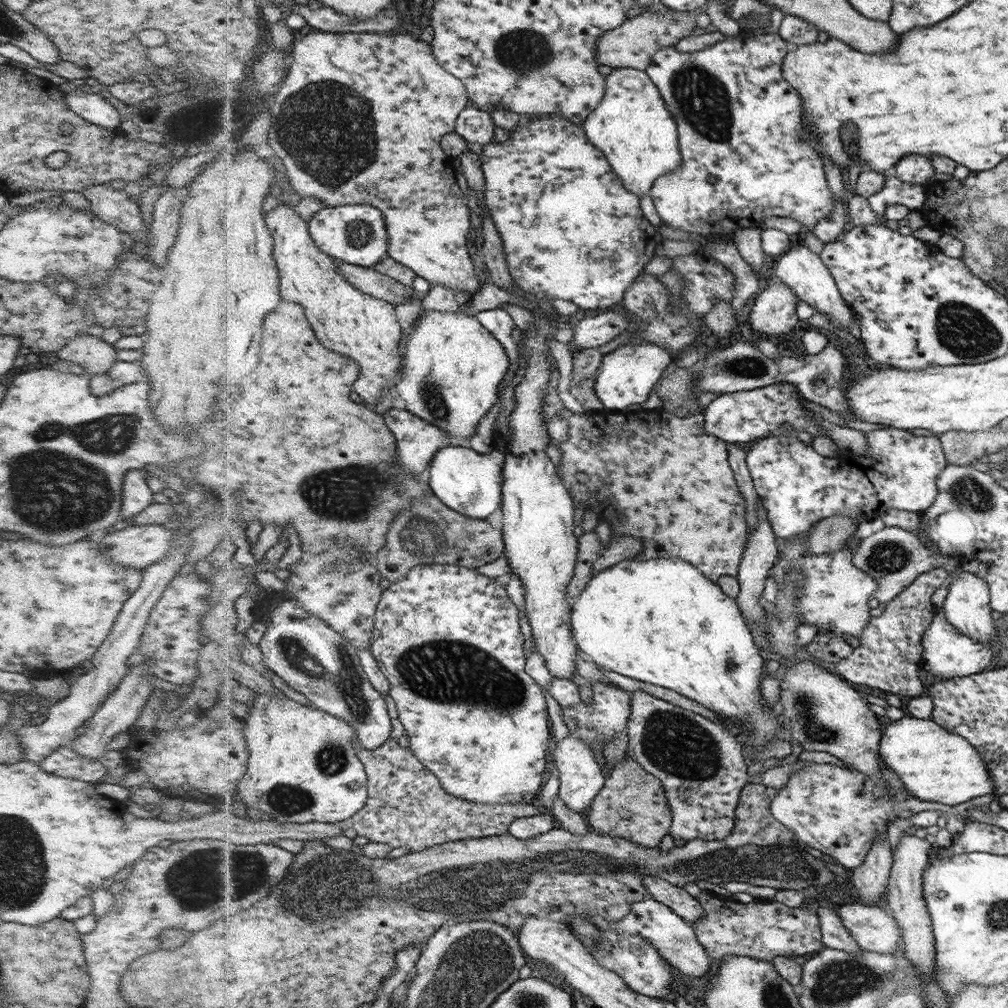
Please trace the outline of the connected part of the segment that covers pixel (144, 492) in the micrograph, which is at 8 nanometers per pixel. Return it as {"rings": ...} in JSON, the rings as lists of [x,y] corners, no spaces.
{"rings":[[[130,469],[123,477],[122,519],[130,520],[153,503],[153,492],[148,486],[144,473],[145,471],[141,469]]]}

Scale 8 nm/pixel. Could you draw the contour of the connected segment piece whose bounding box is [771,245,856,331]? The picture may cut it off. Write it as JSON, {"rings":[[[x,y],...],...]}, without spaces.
{"rings":[[[804,245],[794,246],[780,255],[780,260],[774,263],[771,268],[775,271],[775,275],[795,292],[800,301],[807,302],[817,310],[816,314],[827,314],[835,327],[846,328],[849,331],[850,323],[856,315],[852,307],[845,302],[836,280],[821,255],[810,251]]]}

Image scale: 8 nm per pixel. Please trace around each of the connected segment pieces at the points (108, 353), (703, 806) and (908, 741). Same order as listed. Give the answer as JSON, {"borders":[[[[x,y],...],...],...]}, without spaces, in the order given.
{"borders":[[[[88,333],[74,337],[57,352],[57,356],[67,362],[80,364],[86,372],[94,375],[108,372],[116,362],[113,345]]],[[[637,690],[632,692],[632,716],[629,718],[628,729],[626,729],[628,737],[628,746],[626,755],[637,761],[638,764],[648,773],[652,774],[660,780],[665,795],[667,798],[668,806],[672,811],[672,826],[669,828],[669,834],[674,839],[682,838],[682,840],[691,841],[695,838],[700,840],[722,840],[729,837],[730,833],[734,830],[734,812],[737,812],[736,804],[741,800],[740,790],[742,786],[746,786],[748,782],[748,775],[746,774],[746,764],[744,764],[744,756],[742,756],[743,745],[740,743],[738,736],[728,731],[726,727],[723,727],[720,723],[714,723],[700,714],[696,714],[693,711],[686,711],[685,707],[676,706],[674,703],[666,702],[665,699],[656,698],[648,691]]],[[[904,717],[896,722],[890,722],[886,728],[886,738],[882,738],[881,753],[882,760],[888,763],[893,770],[898,770],[902,774],[902,782],[910,794],[924,802],[940,802],[948,806],[956,806],[962,802],[968,802],[977,796],[993,793],[992,775],[989,774],[985,759],[981,753],[966,738],[960,734],[954,734],[942,727],[941,724],[933,722],[931,719],[920,719]]]]}

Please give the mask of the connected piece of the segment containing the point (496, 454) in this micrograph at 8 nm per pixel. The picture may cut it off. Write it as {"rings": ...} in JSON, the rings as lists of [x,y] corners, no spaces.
{"rings":[[[452,444],[449,447],[444,447],[439,450],[432,461],[429,468],[429,475],[427,479],[431,482],[431,486],[440,500],[446,506],[478,520],[487,519],[492,512],[496,512],[503,504],[503,484],[504,484],[504,464],[506,462],[506,455],[504,452],[494,448],[492,452],[482,453],[471,449],[468,445]]]}

